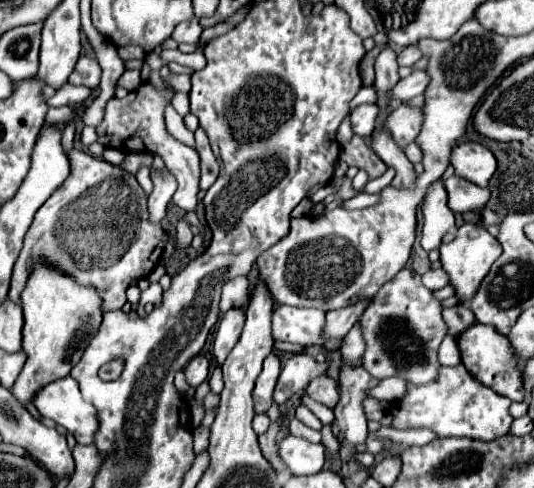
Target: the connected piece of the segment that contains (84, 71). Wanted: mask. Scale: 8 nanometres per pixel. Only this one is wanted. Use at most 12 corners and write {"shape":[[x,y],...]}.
{"shape":[[79,57],[69,83],[99,87],[97,59]]}

